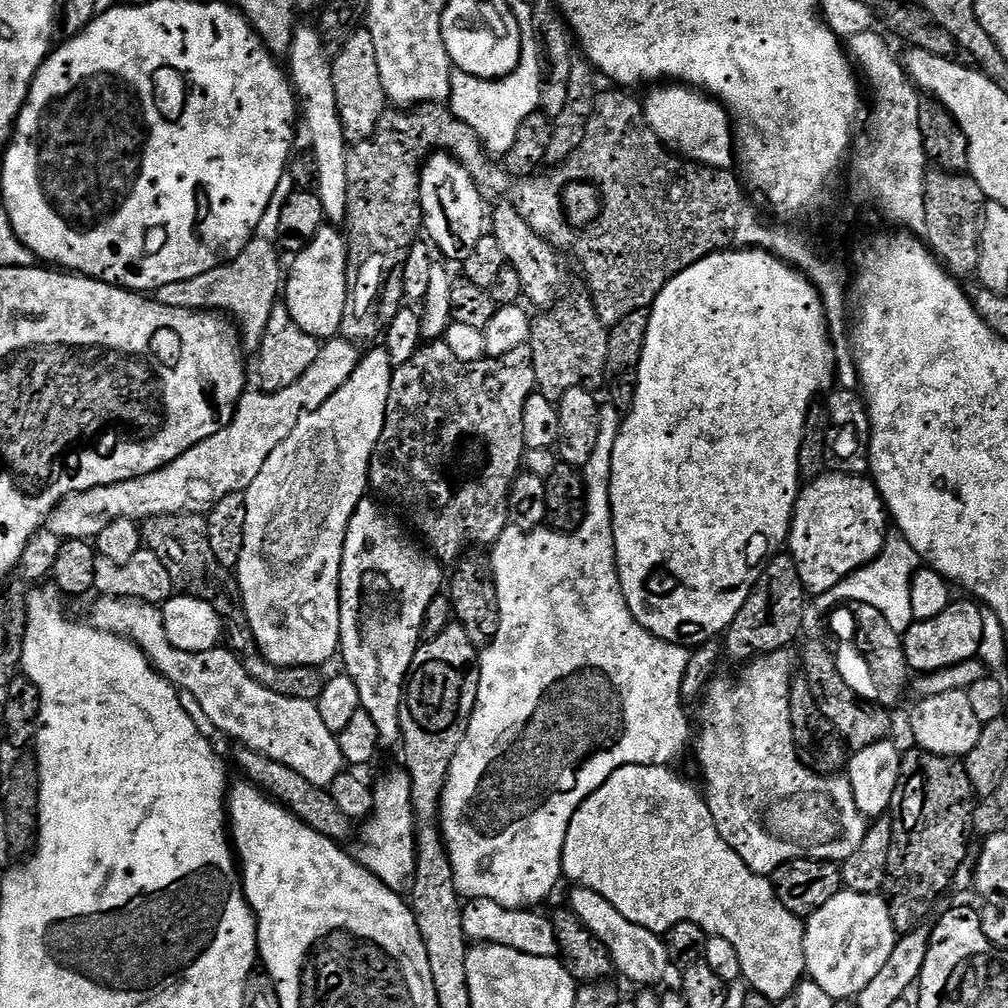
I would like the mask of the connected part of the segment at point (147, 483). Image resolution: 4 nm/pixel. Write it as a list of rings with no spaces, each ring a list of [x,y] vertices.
[[[333,338],[321,343],[318,358],[314,358],[314,366],[310,366],[310,370],[306,370],[306,374],[302,374],[302,378],[298,378],[298,382],[294,386],[286,386],[286,390],[277,392],[245,391],[244,395],[240,397],[240,405],[236,407],[236,416],[230,422],[230,426],[226,426],[222,430],[218,430],[218,434],[198,442],[198,446],[186,450],[186,454],[174,458],[174,462],[162,466],[157,472],[151,472],[142,478],[130,478],[126,482],[98,486],[94,490],[75,492],[73,496],[67,496],[48,515],[47,531],[50,530],[54,535],[60,536],[61,541],[87,540],[92,542],[95,541],[98,534],[102,534],[102,530],[106,530],[106,526],[110,526],[110,522],[119,520],[143,522],[150,519],[151,516],[165,516],[179,512],[204,514],[216,503],[221,502],[226,495],[247,492],[250,482],[254,482],[254,478],[258,478],[258,470],[262,470],[262,466],[266,466],[266,458],[270,458],[270,454],[274,454],[274,450],[278,450],[278,446],[282,446],[282,442],[286,442],[286,438],[290,438],[290,430],[294,430],[294,426],[298,426],[300,417],[304,415],[305,411],[318,410],[318,406],[322,406],[322,402],[326,402],[326,398],[330,398],[330,394],[337,392],[348,381],[350,374],[354,374],[362,355],[361,349],[356,348],[359,347],[353,341],[343,338]]]

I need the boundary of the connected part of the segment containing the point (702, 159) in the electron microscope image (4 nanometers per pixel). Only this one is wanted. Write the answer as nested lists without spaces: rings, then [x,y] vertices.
[[[679,82],[653,88],[656,89],[642,100],[644,117],[665,148],[695,164],[731,169],[732,160],[734,164],[734,121],[727,108],[707,92]]]

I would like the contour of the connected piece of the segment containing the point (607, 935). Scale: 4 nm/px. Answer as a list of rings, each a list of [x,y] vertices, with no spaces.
[[[576,886],[571,890],[570,911],[594,933],[598,942],[606,946],[606,950],[610,950],[613,969],[636,984],[644,984],[640,986],[656,986],[652,984],[658,983],[667,974],[668,968],[670,969],[668,951],[663,939],[657,933],[631,924],[625,916],[618,914],[618,910],[614,910],[614,906],[610,906],[610,902],[606,902],[606,898],[602,898],[602,894],[595,892],[595,889]]]

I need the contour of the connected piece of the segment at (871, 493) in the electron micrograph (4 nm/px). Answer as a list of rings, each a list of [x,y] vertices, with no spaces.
[[[829,471],[816,480],[807,481],[796,496],[792,524],[788,527],[786,541],[787,551],[796,563],[805,593],[826,593],[841,584],[852,572],[865,568],[884,549],[884,540],[889,531],[890,517],[885,509],[884,500],[867,475],[848,476],[845,472]]]

